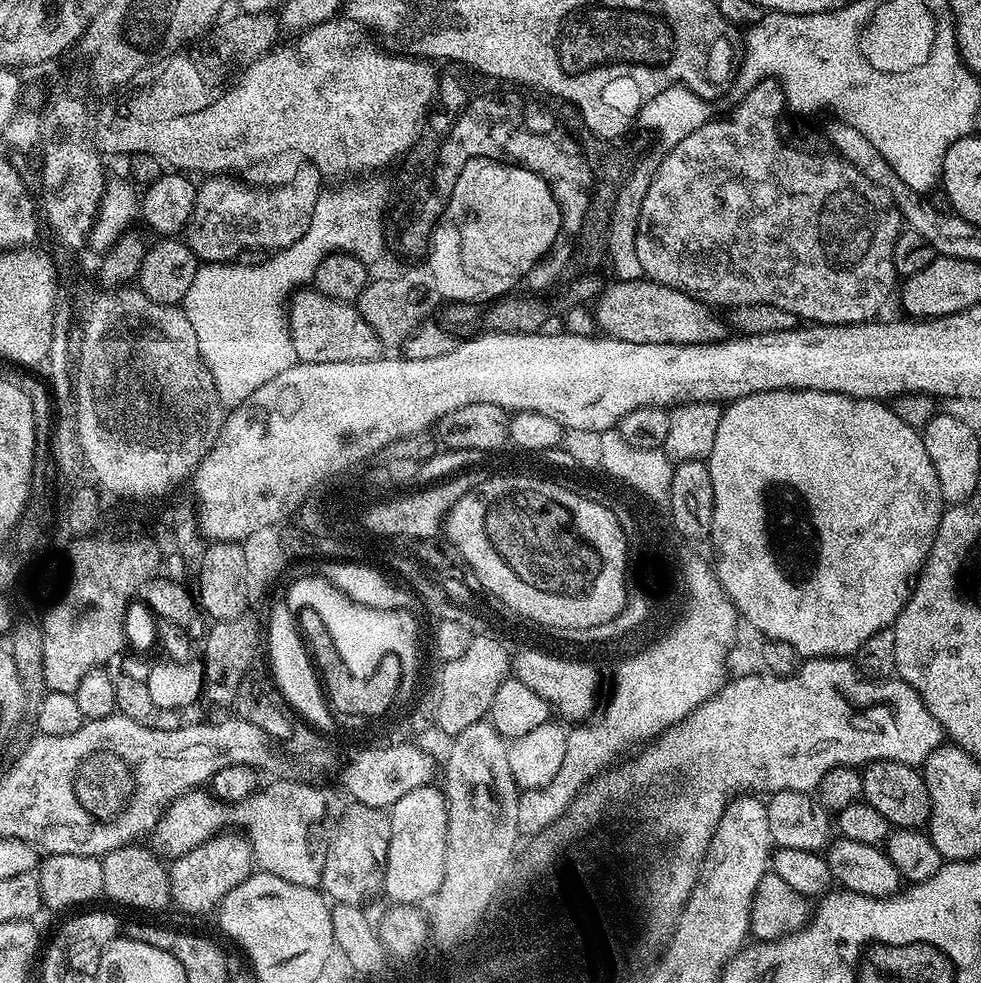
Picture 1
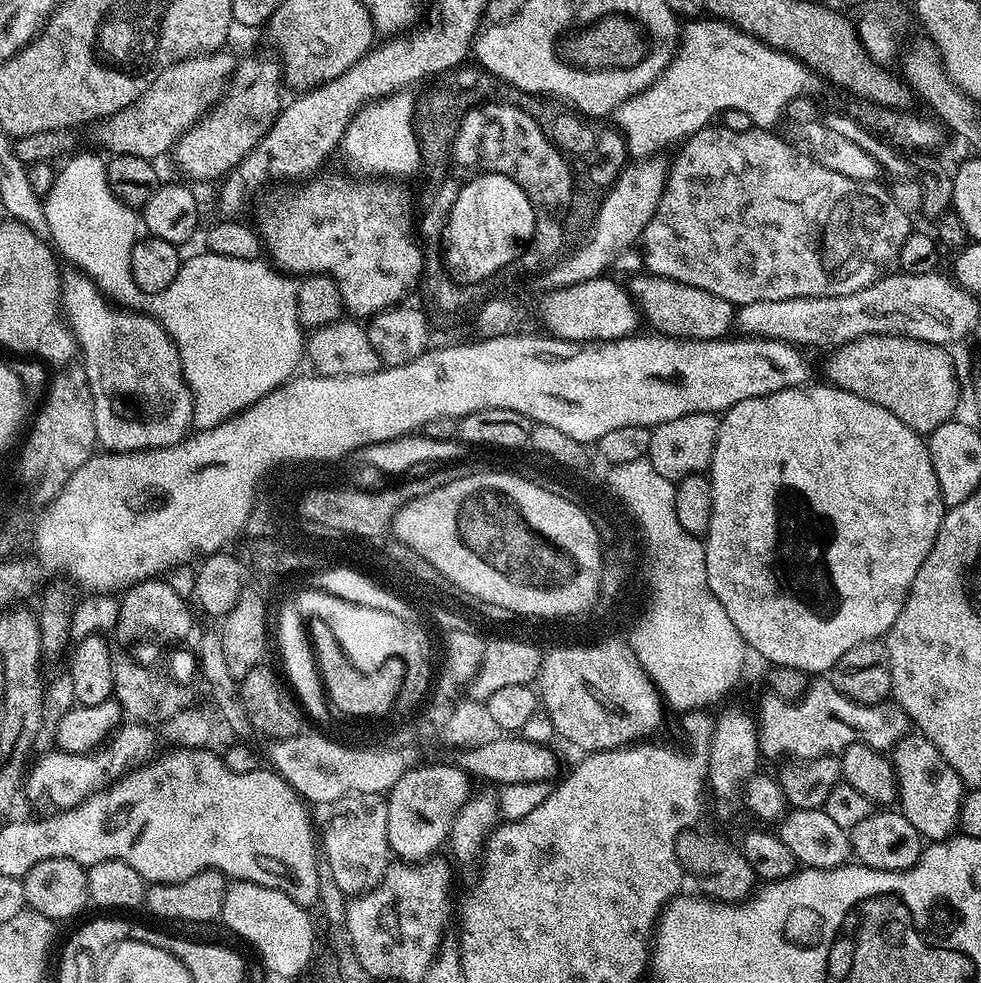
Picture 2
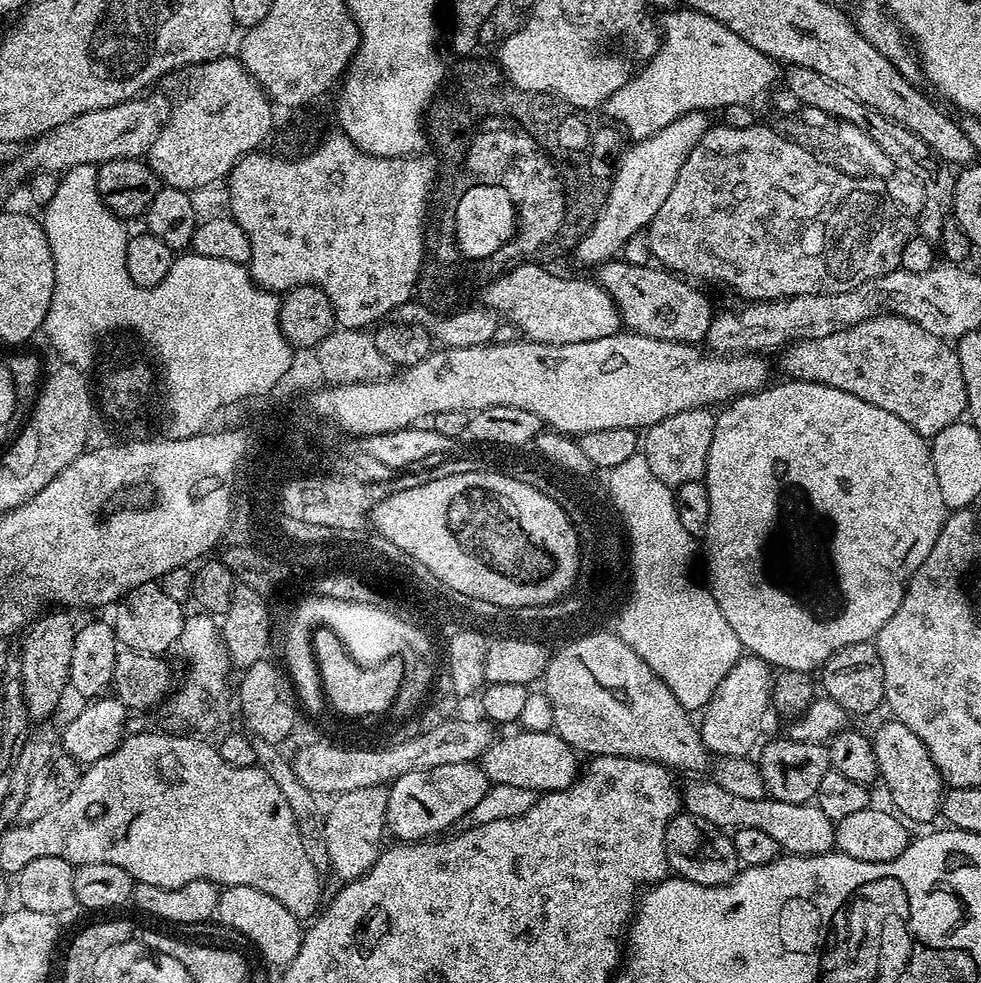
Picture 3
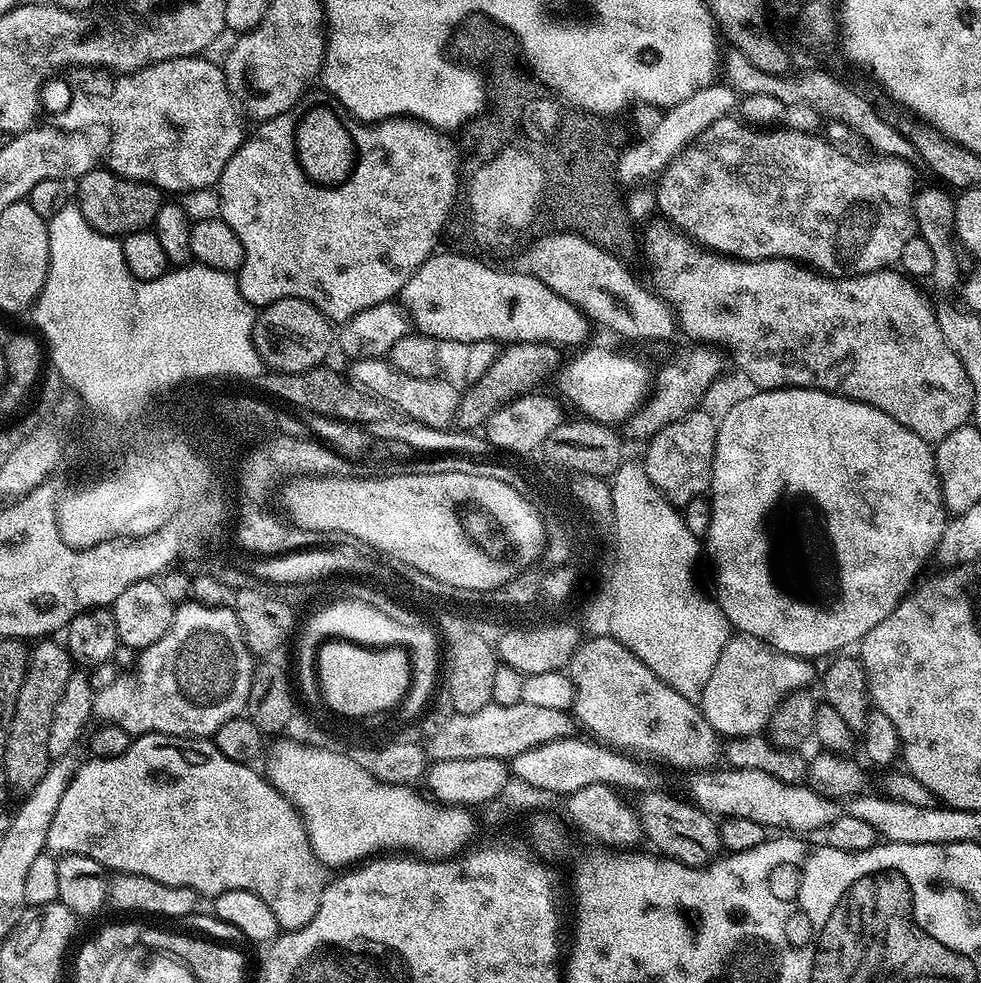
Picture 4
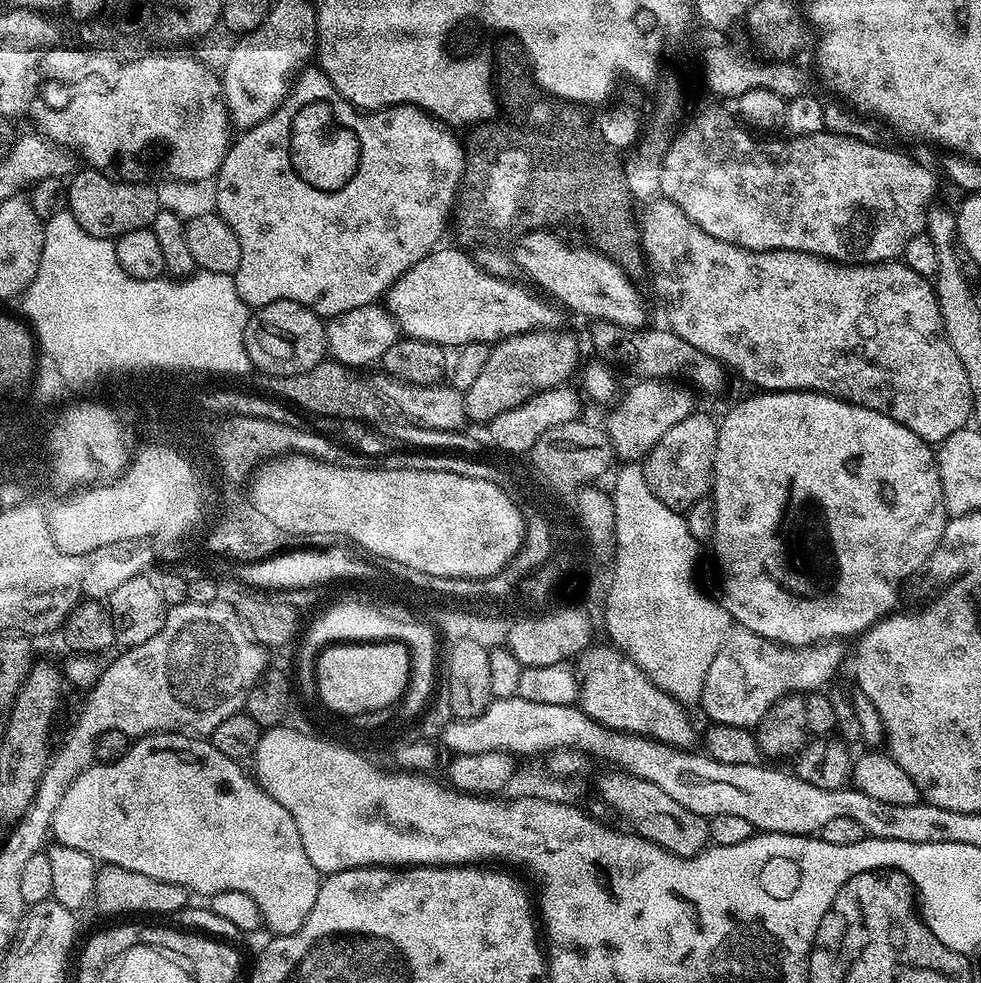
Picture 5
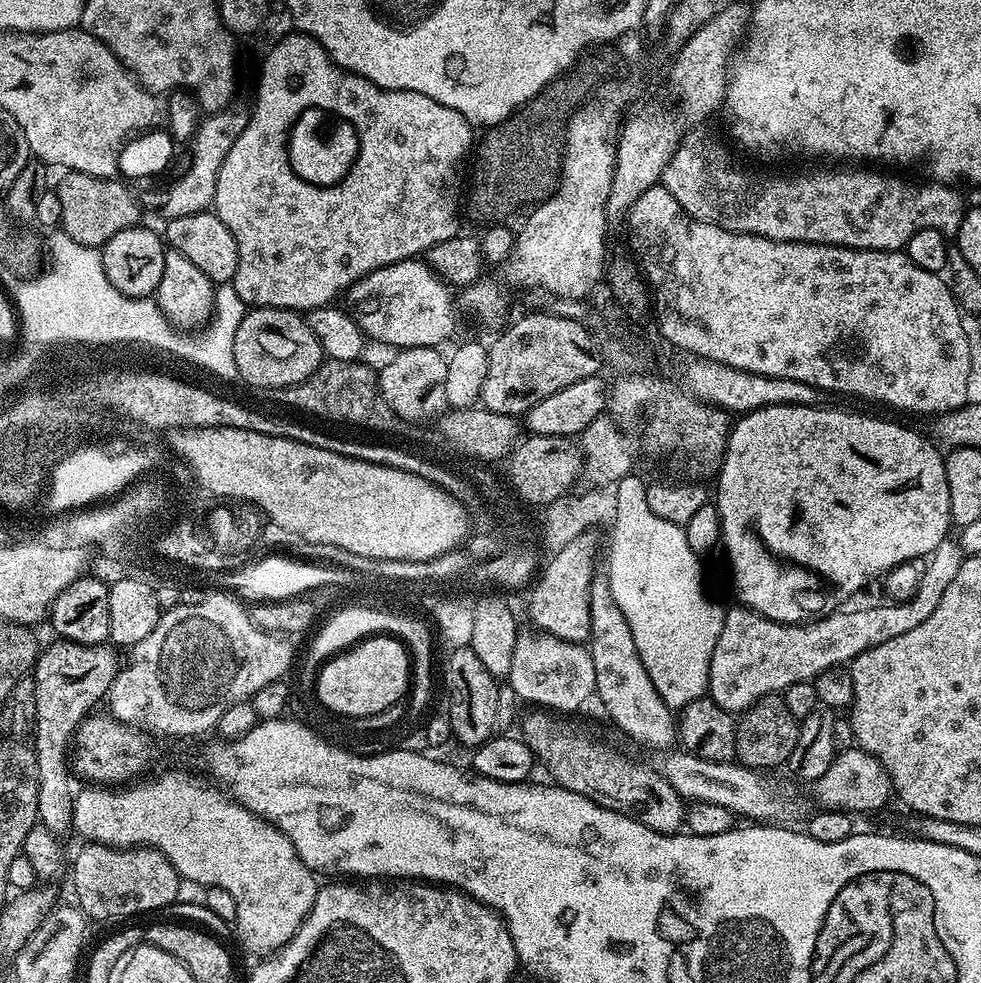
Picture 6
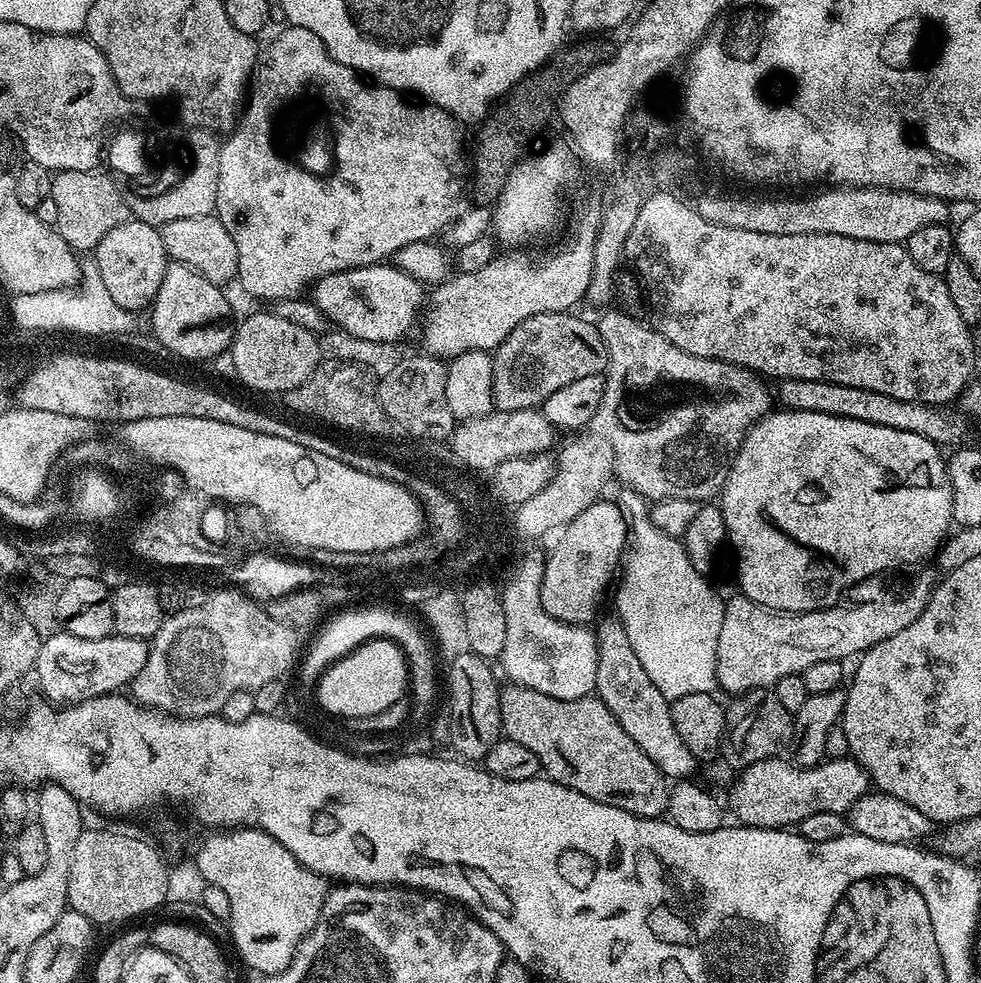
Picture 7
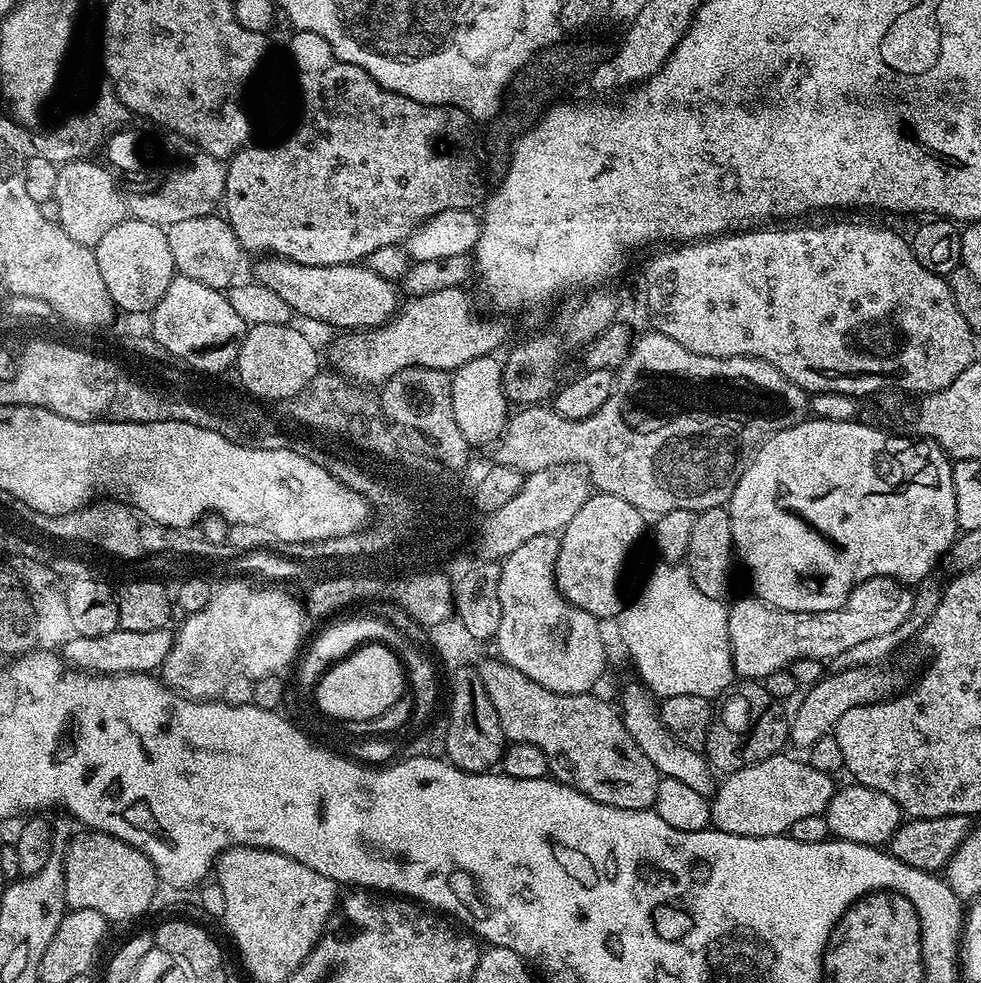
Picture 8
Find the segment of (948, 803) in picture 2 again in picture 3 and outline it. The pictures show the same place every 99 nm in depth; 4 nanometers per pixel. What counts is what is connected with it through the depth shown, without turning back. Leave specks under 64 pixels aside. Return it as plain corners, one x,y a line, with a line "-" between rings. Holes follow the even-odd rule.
890,718
871,735
872,749
878,759
879,777
891,791
893,807
907,820
928,822
938,816
944,795
944,783
925,744
904,723

